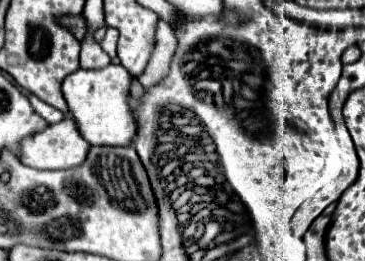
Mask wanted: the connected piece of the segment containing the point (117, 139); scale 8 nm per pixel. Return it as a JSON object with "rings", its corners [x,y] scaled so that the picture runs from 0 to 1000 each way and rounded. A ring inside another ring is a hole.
{"rings":[[[315,241],[282,264],[216,264],[178,295],[173,364],[189,395],[195,448],[211,464],[222,517],[249,556],[364,556],[364,525],[375,517],[375,464],[353,402],[359,310],[359,280],[337,249]]]}

